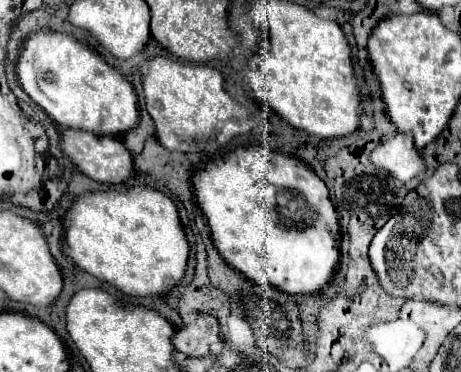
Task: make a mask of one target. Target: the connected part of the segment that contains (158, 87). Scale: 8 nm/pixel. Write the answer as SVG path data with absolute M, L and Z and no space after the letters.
M153 57L141 79L145 105L157 129L157 141L169 151L213 151L255 127L247 107L223 91L223 75L211 65Z

